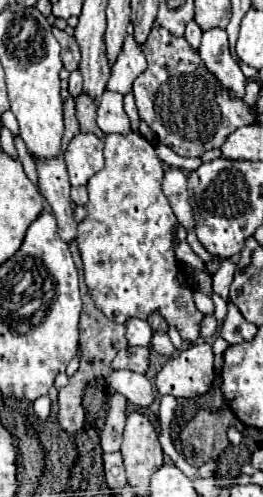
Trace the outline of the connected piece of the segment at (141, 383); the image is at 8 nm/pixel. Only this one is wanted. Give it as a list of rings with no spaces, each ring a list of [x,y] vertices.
[[[117,370],[107,376],[107,384],[121,392],[131,404],[149,408],[155,402],[155,388],[147,380],[145,374],[137,374],[131,370]]]

